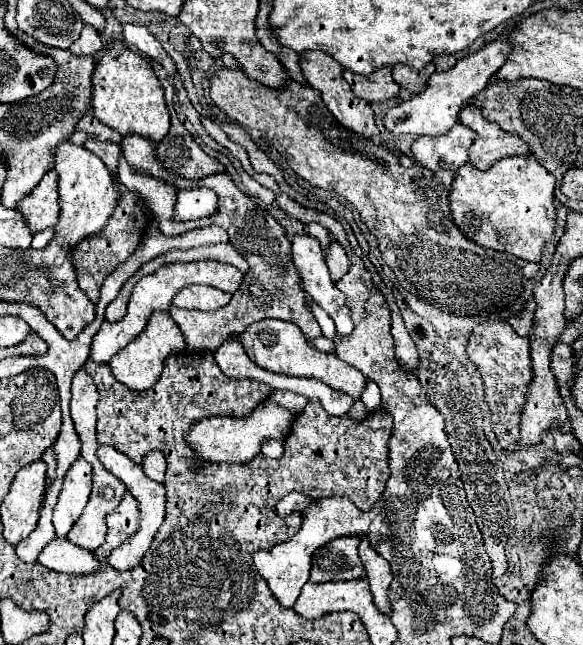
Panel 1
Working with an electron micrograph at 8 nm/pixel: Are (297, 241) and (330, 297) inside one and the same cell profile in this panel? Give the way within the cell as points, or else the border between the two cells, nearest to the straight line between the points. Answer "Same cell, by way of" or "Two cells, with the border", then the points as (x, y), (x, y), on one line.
Same cell, by way of (311, 259)

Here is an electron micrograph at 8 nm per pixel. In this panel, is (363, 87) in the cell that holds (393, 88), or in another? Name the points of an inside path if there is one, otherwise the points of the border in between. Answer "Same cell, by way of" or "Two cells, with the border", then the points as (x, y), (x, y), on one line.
Same cell, by way of (378, 87)

